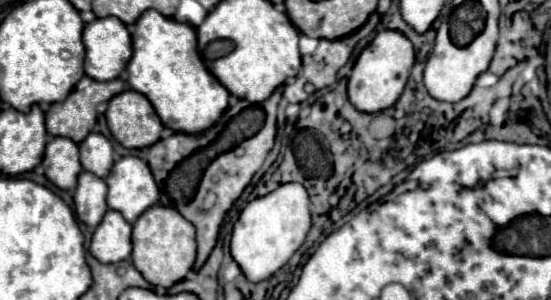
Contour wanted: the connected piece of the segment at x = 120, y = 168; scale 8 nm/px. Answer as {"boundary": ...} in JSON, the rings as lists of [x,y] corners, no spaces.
{"boundary":[[[121,157],[105,177],[105,183],[109,187],[109,209],[119,211],[127,223],[133,223],[143,211],[159,201],[159,187],[153,173],[139,157]]]}

